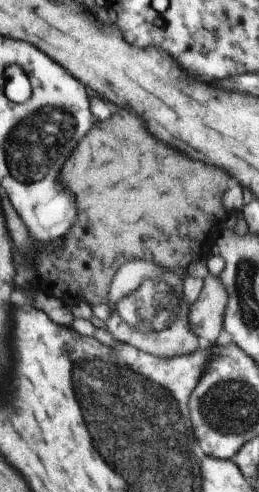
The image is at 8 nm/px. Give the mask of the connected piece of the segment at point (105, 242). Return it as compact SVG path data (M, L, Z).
M120 112L120 116L112 120L96 122L96 128L84 136L84 144L80 144L80 148L68 156L68 164L64 164L64 172L60 172L60 186L66 186L78 198L76 224L72 224L72 232L68 232L68 236L59 236L36 248L33 266L36 268L38 290L46 296L59 298L66 306L72 301L86 301L91 307L106 304L112 277L118 272L120 264L134 258L151 261L184 278L186 266L200 256L208 257L213 252L215 240L225 228L229 212L222 205L222 192L228 188L228 182L230 178L222 170L204 166L200 162L190 162L162 142L154 140L146 132L144 122L140 122L140 118L132 112Z

